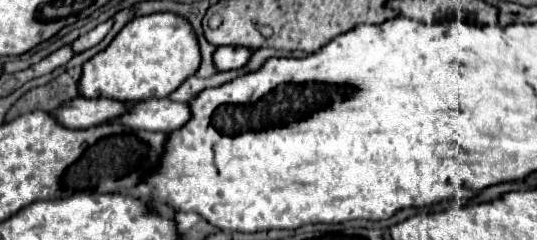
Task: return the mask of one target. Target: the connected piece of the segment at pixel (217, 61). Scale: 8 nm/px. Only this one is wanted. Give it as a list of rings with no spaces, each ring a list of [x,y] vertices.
[[[219,46],[213,54],[213,64],[217,70],[233,70],[241,68],[251,56],[249,48],[233,48],[233,46]]]

